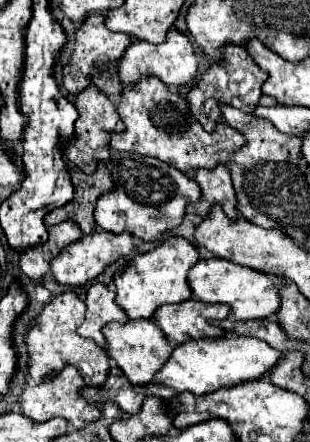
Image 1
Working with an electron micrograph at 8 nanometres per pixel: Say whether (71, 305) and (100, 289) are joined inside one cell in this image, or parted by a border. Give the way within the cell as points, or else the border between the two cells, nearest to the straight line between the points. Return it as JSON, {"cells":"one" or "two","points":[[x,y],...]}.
{"cells":"two","points":[[84,298],[86,316],[83,324],[77,328],[77,332],[82,337],[92,338],[92,341],[95,341],[101,348],[107,351]]}

